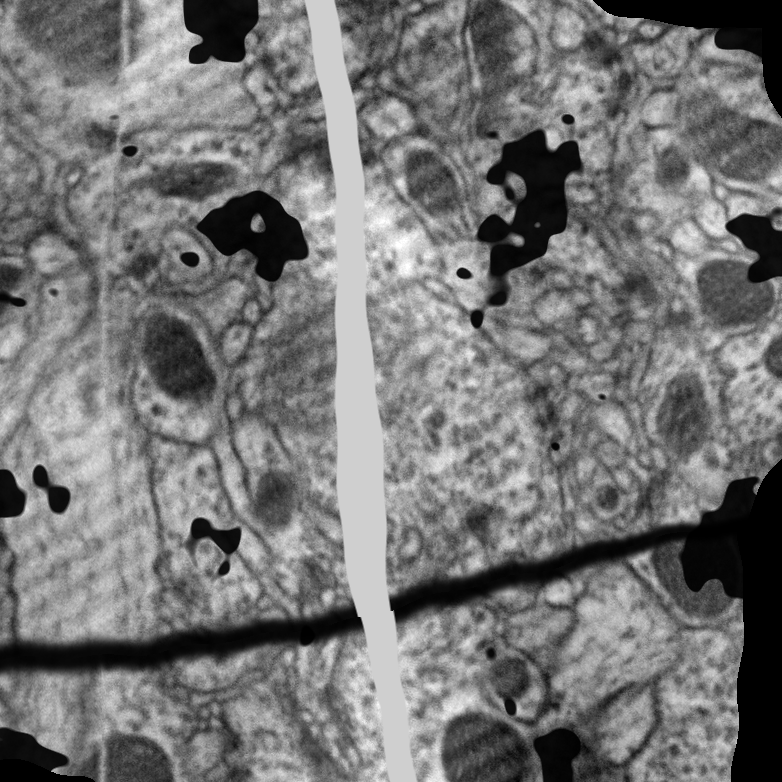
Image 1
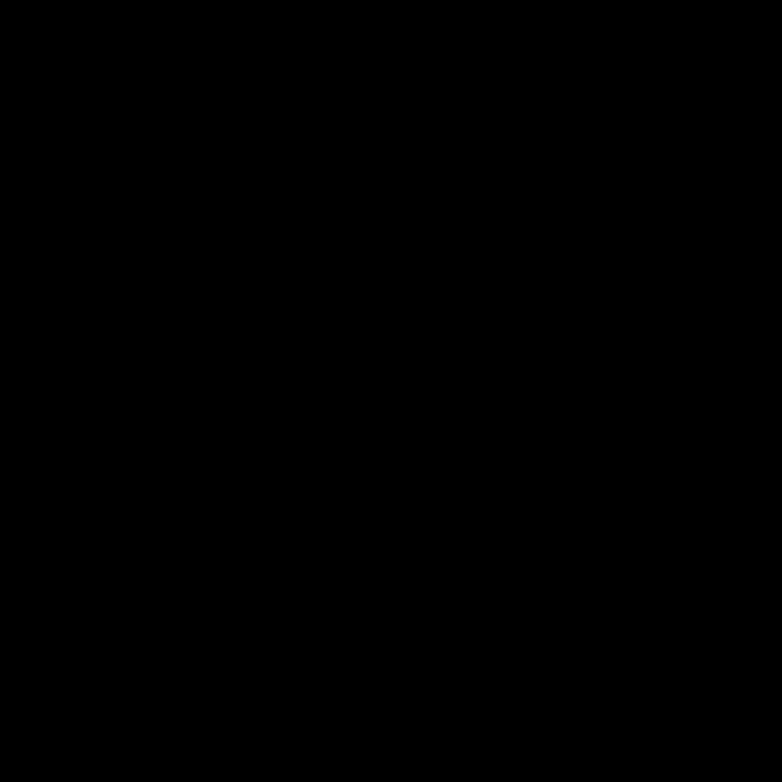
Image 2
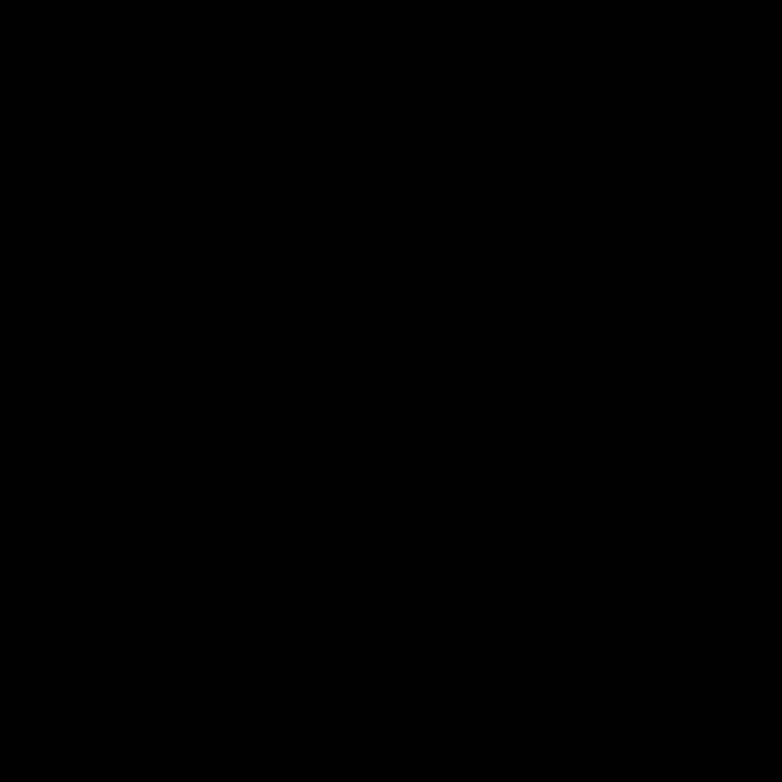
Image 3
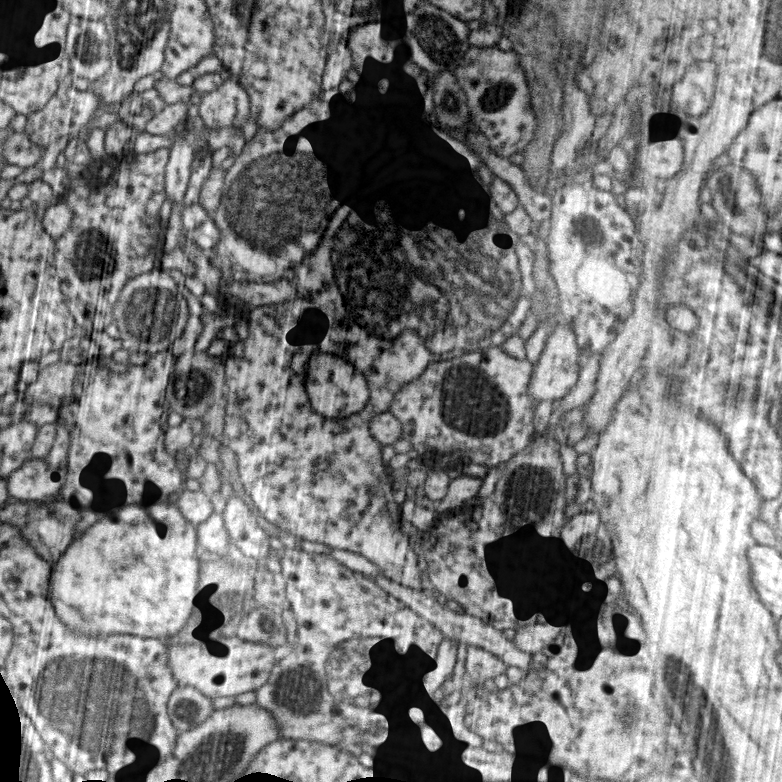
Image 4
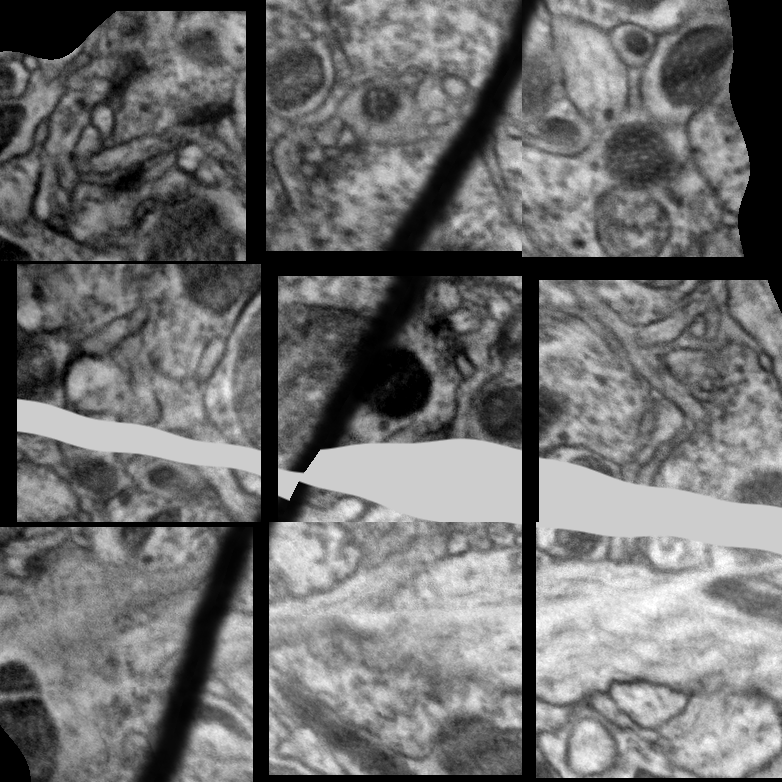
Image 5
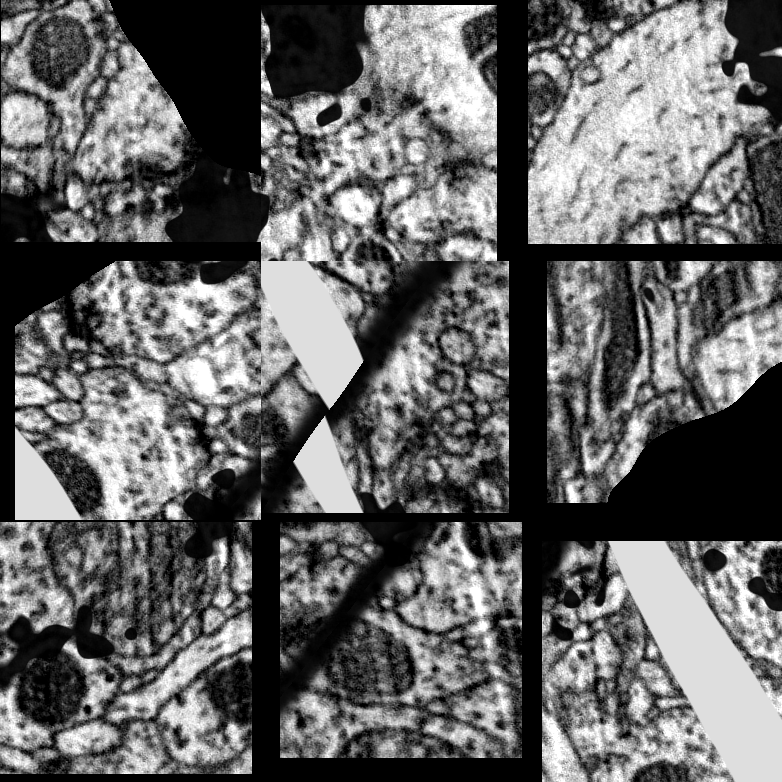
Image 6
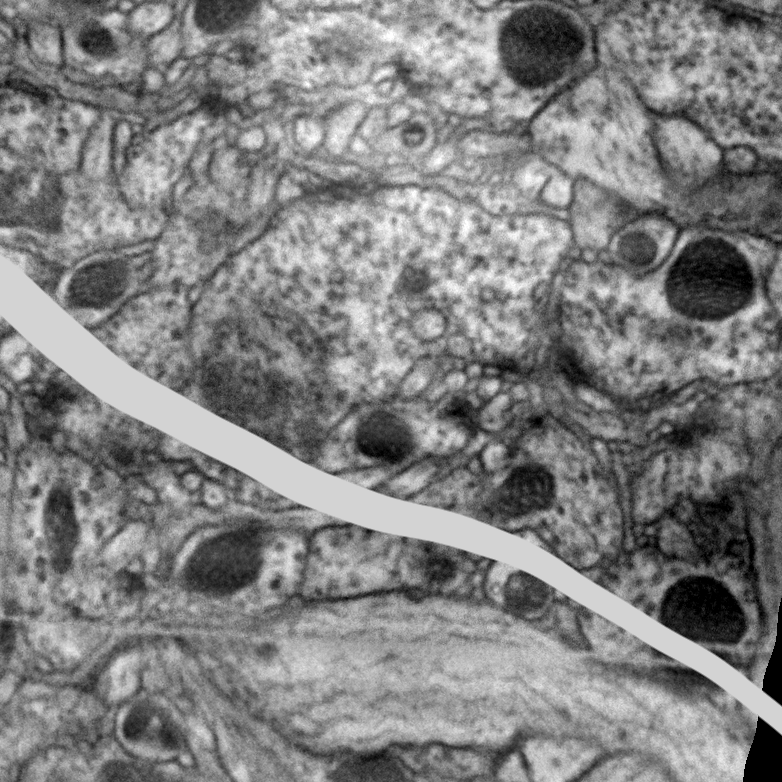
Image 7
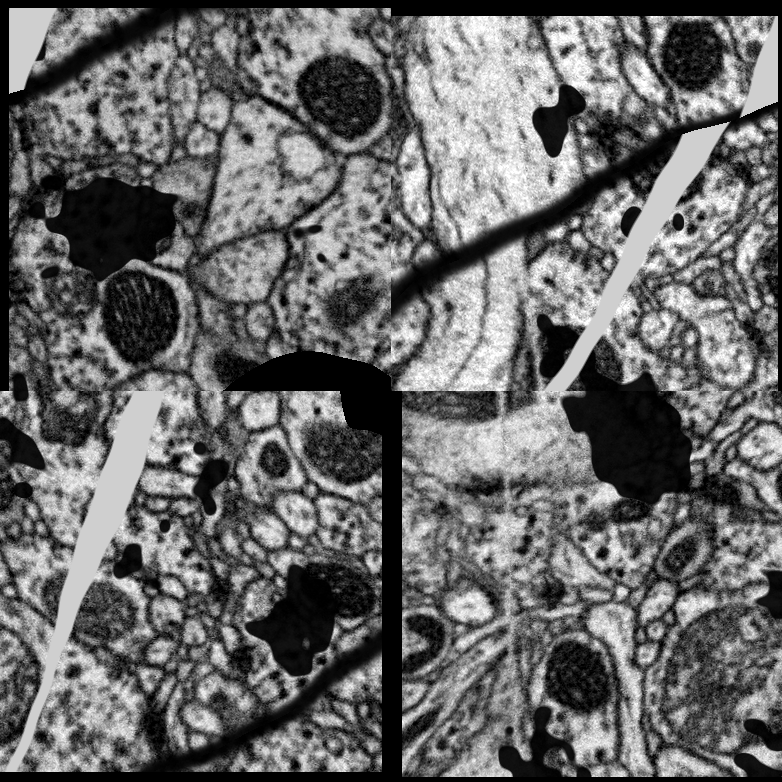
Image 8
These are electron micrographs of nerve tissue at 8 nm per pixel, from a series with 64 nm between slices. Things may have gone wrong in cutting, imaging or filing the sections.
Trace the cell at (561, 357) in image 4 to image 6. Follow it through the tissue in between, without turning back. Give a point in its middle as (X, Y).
(94, 737)

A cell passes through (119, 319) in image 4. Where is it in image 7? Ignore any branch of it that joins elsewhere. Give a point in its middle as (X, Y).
(310, 130)

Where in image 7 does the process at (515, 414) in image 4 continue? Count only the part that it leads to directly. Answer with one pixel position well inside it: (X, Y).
(392, 434)

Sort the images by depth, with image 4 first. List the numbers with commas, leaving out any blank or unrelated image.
4, 5, 6, 8, 7, 1

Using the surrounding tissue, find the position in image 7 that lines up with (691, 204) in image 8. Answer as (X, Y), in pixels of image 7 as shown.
(558, 476)

